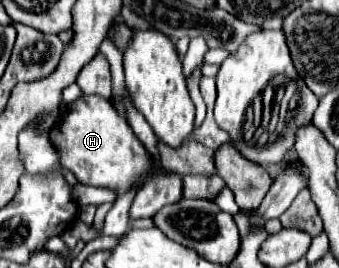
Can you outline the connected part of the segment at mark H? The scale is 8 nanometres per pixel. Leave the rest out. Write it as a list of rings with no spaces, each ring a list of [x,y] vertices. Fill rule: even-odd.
[[[80,95],[70,103],[60,123],[50,131],[50,141],[54,141],[58,149],[62,167],[72,171],[80,183],[116,189],[120,195],[152,167],[148,151],[132,133],[130,125],[116,113],[114,105],[100,95]]]

